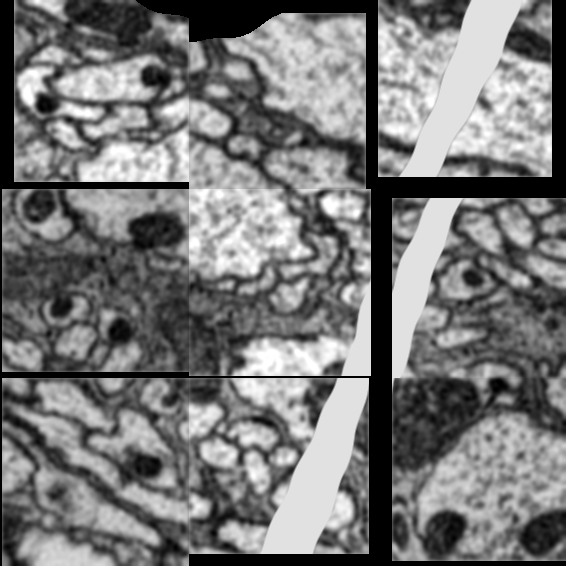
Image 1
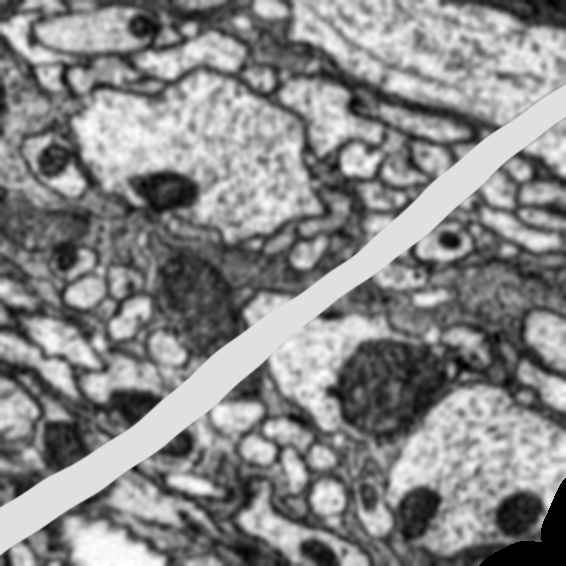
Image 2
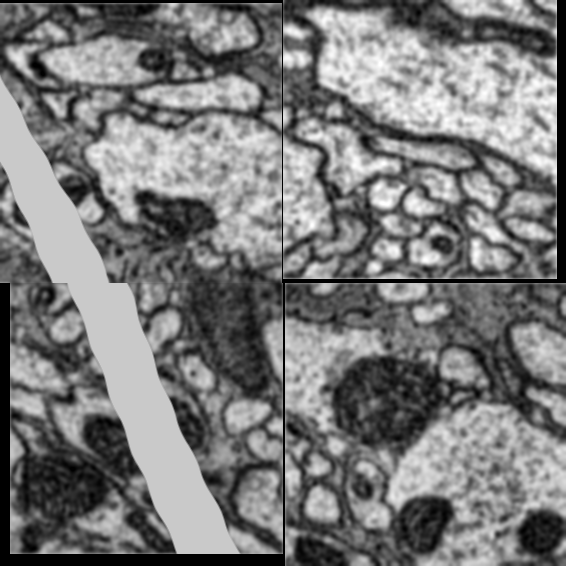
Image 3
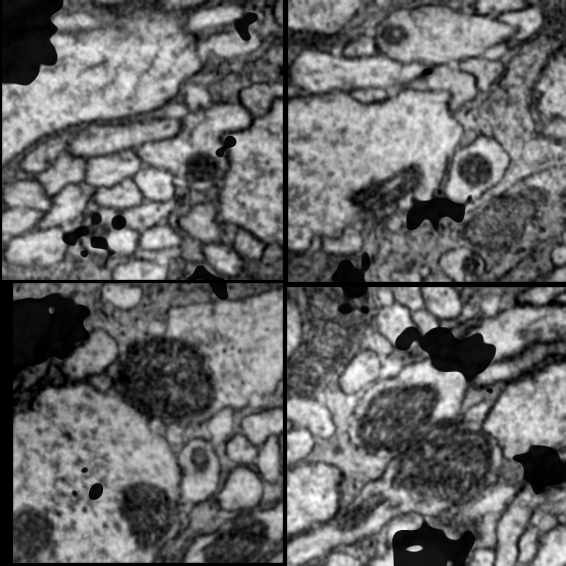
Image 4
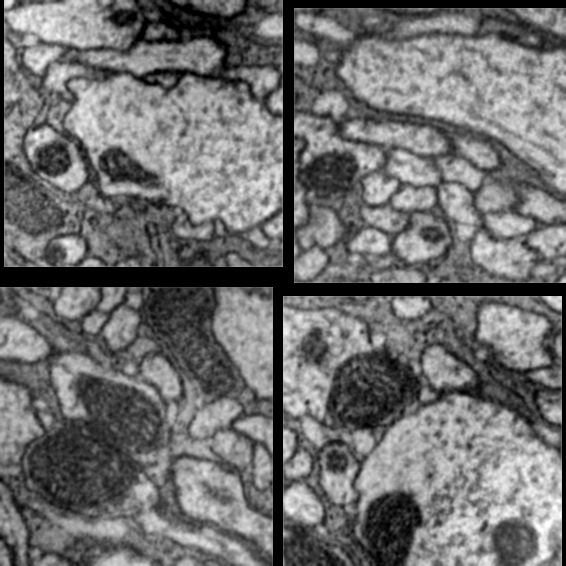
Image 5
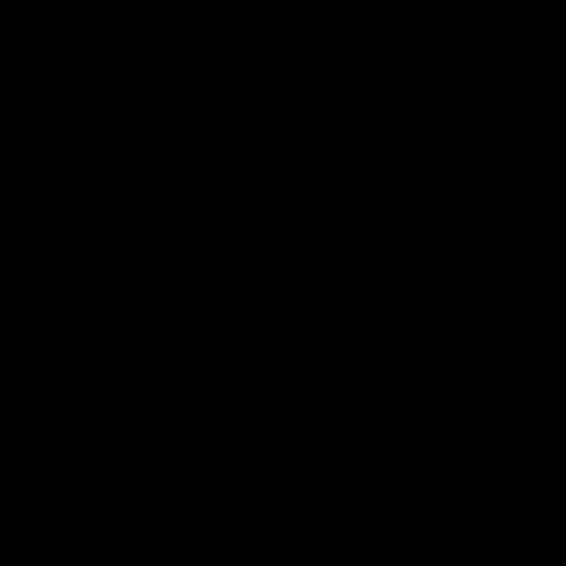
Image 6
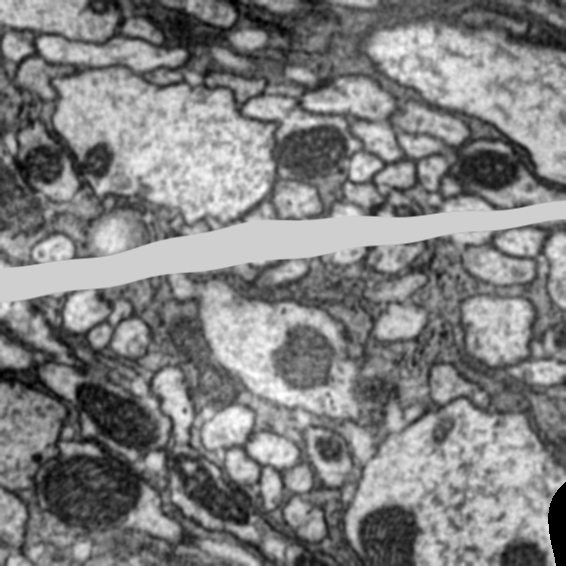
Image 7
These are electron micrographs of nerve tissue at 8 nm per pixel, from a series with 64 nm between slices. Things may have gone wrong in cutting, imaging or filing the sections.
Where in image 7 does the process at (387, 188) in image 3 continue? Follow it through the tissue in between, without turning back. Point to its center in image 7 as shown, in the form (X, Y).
(363, 165)

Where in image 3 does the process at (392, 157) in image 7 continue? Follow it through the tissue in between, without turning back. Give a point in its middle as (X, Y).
(439, 184)

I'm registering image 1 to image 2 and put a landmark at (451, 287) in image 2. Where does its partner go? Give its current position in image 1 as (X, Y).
(474, 327)

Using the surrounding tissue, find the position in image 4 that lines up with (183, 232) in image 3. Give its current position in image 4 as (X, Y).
(367, 214)

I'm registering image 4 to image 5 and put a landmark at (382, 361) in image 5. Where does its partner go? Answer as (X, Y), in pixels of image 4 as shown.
(156, 352)

